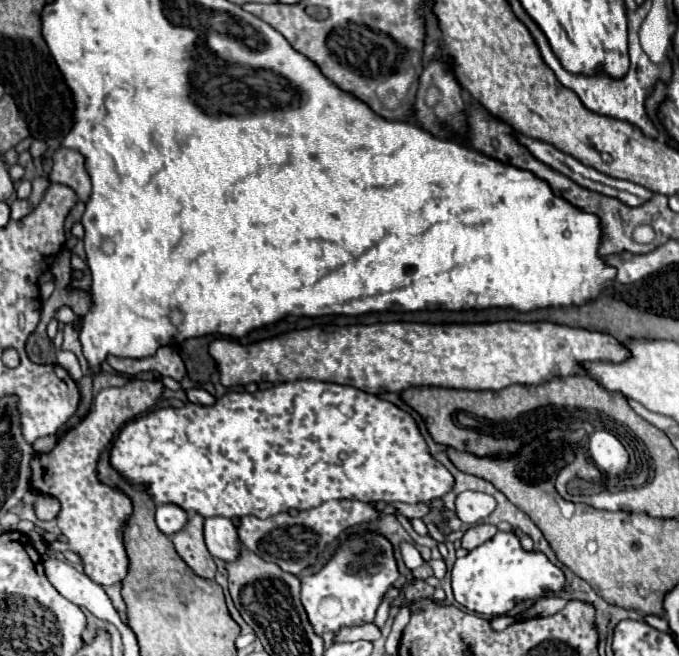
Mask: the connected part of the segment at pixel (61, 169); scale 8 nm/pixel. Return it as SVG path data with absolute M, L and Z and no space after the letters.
M59 147L53 153L53 171L51 171L51 183L63 183L79 195L79 199L85 203L91 195L91 179L85 169L85 157L75 149Z

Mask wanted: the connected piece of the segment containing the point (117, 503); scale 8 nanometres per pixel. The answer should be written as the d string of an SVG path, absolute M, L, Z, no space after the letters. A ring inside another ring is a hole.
M133 379L121 389L111 387L99 391L89 415L77 427L67 431L53 451L31 459L31 485L41 493L59 499L61 511L57 515L57 525L67 537L69 549L81 557L83 573L101 587L123 581L129 571L129 559L123 545L123 527L133 511L133 503L121 489L99 481L97 461L125 423L159 403L163 389L161 381Z

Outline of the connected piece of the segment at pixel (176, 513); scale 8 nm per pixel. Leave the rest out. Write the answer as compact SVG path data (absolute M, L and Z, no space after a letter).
M173 503L159 505L159 507L157 507L155 521L157 521L157 527L159 527L165 535L177 533L177 531L187 523L187 519L189 519L187 511L183 511L181 507L175 507Z

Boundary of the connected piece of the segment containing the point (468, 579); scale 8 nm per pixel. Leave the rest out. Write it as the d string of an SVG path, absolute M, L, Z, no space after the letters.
M499 531L491 541L483 543L481 547L469 551L467 557L457 559L455 567L451 569L451 579L453 579L453 593L455 599L467 607L469 611L481 613L483 617L499 617L499 615L507 615L515 609L517 603L521 601L529 601L535 599L539 595L543 595L545 591L559 591L565 585L565 575L559 567L555 567L543 553L535 553L535 551L525 551L517 539L517 535L513 533L503 533Z

